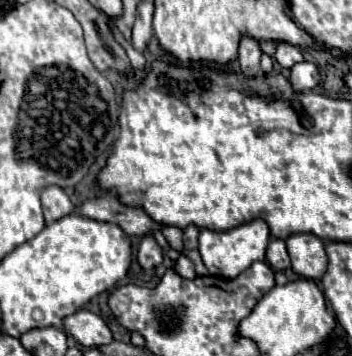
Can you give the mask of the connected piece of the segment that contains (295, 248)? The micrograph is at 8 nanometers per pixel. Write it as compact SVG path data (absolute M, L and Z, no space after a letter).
M293 234L287 240L293 272L307 280L321 280L327 270L327 254L321 238L313 234Z

